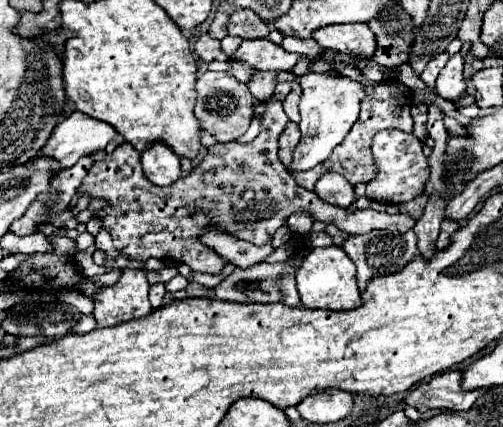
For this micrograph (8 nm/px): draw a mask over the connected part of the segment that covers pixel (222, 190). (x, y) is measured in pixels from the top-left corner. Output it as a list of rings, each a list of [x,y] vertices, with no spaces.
[[[270,98],[266,102],[260,134],[252,142],[210,146],[202,162],[188,176],[178,178],[172,186],[152,186],[152,182],[144,178],[138,150],[124,142],[112,154],[106,154],[104,160],[94,162],[78,192],[86,192],[90,198],[104,198],[112,204],[112,208],[98,212],[98,216],[102,218],[104,228],[112,232],[116,250],[126,258],[172,258],[184,262],[192,272],[206,274],[220,274],[226,266],[220,254],[200,242],[204,226],[212,226],[212,222],[216,222],[220,230],[228,230],[228,234],[256,246],[268,244],[274,232],[294,212],[308,214],[324,224],[334,224],[350,236],[366,234],[376,228],[406,232],[414,226],[414,218],[408,214],[388,214],[372,208],[356,208],[350,212],[348,208],[328,204],[316,192],[298,186],[278,158],[278,136],[286,124],[288,116],[282,102],[272,102]]]

